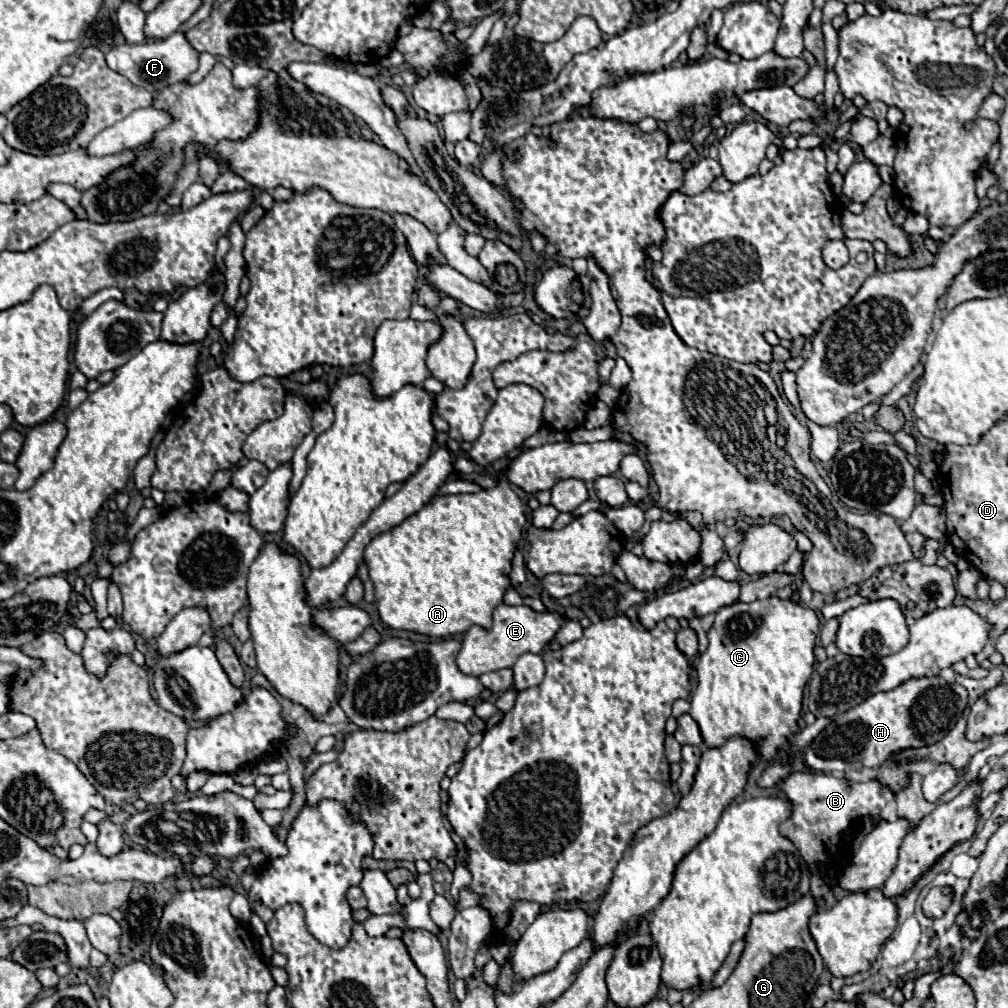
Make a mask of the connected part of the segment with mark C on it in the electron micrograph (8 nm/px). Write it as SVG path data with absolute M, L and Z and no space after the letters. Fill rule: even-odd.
M770 596L750 604L736 602L716 612L716 620L708 630L708 650L696 662L698 686L692 694L690 716L698 722L706 746L722 746L728 736L744 736L756 742L758 756L772 760L796 732L804 686L812 674L814 644L820 620L814 610L792 600Z

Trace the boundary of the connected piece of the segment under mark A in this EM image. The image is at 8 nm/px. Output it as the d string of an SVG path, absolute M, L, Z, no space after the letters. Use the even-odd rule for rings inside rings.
M498 484L492 490L482 490L478 494L446 494L446 496L434 496L428 504L424 504L422 510L418 510L416 514L412 514L410 518L406 518L402 524L394 526L388 532L378 534L364 550L364 562L368 566L368 574L370 580L374 584L374 596L378 600L378 612L380 618L386 626L390 628L402 628L402 630L412 630L412 632L420 632L426 636L434 636L434 638L444 638L450 634L464 634L472 624L478 624L482 628L490 628L492 626L492 610L502 602L502 596L510 584L510 570L512 570L512 556L514 556L514 548L516 542L520 540L522 528L527 523L527 516L524 514L524 502L512 492L512 488L506 484Z

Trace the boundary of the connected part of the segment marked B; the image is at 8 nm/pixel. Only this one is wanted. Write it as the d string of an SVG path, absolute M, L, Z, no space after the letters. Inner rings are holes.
M792 772L782 782L782 794L792 802L794 810L792 816L780 826L780 832L796 844L810 870L816 870L838 856L840 842L854 818L866 814L876 816L894 798L894 792L890 792L878 780L852 782L820 772Z

